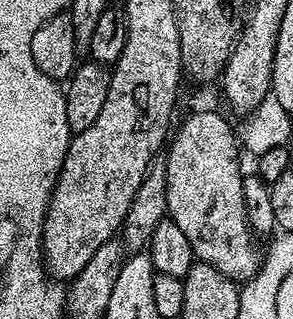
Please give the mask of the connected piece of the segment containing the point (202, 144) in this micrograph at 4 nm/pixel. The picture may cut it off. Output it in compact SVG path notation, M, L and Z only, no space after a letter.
M215 111L193 112L180 125L179 132L174 132L165 151L167 215L189 237L198 262L221 269L230 279L246 281L259 272L261 247L254 243L245 213L245 171L239 168L239 155L241 144L236 128L227 124L225 116Z

